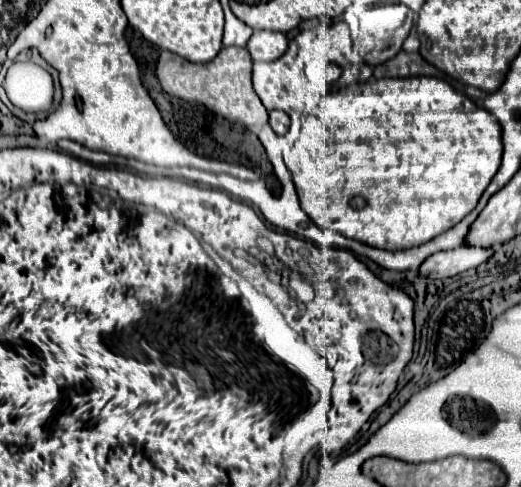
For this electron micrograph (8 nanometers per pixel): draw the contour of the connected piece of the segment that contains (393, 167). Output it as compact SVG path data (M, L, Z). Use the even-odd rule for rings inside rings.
M435 77L379 79L379 81L353 83L353 85L349 85L349 89L329 91L321 99L317 109L313 109L307 115L307 119L305 119L305 123L301 127L299 145L295 149L295 157L293 157L293 163L289 165L289 171L291 171L293 183L297 187L299 203L301 203L303 211L311 217L311 221L315 225L319 225L321 229L337 231L337 233L341 233L341 235L345 235L349 239L357 239L357 241L361 241L365 245L371 245L371 247L379 247L379 249L387 249L387 251L401 251L401 249L417 247L417 245L441 235L445 229L451 229L467 213L471 213L475 209L479 197L487 189L489 181L497 173L497 169L501 165L501 155L503 155L503 145L501 145L501 125L499 125L499 121L487 109L477 107L469 97L457 93L445 81L435 79ZM353 197L363 197L365 207L361 207L361 209L351 207L349 203L351 203Z

